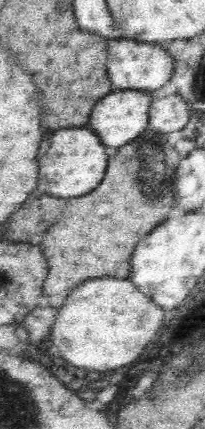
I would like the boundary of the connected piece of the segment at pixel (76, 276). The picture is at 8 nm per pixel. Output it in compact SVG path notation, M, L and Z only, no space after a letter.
M129 142L119 148L117 153L108 156L107 173L103 176L101 183L85 197L71 199L63 209L63 217L47 229L43 243L40 243L40 249L48 265L48 276L42 285L43 304L59 309L63 306L67 295L71 293L71 289L75 289L77 285L81 285L87 279L99 279L99 277L127 279L129 261L131 261L131 255L133 255L137 243L141 239L145 239L155 227L159 227L163 221L169 219L169 211L173 208L173 203L161 205L159 201L157 203L143 201L141 183L139 183L139 165L135 159L135 151L137 151L137 147Z

